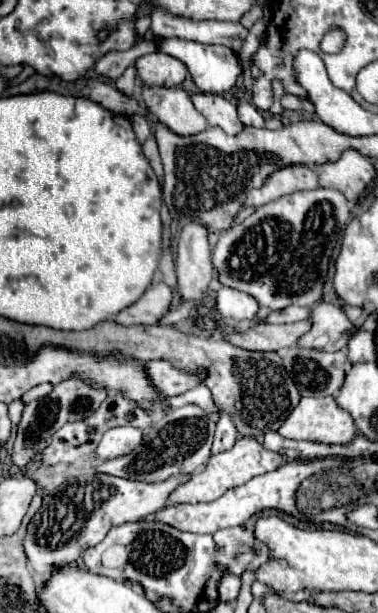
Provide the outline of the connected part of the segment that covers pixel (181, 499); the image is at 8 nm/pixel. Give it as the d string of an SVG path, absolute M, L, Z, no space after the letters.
M241 437L233 449L229 451L223 451L223 453L217 453L217 455L211 455L209 463L205 465L203 471L195 473L185 485L177 487L173 493L171 493L171 501L173 503L201 503L201 501L215 501L219 499L227 489L233 489L233 487L239 487L243 483L247 483L249 479L257 477L257 475L265 475L277 467L283 465L283 455L277 455L275 451L269 451L265 449L261 443L257 443L255 439L249 439L249 437Z

